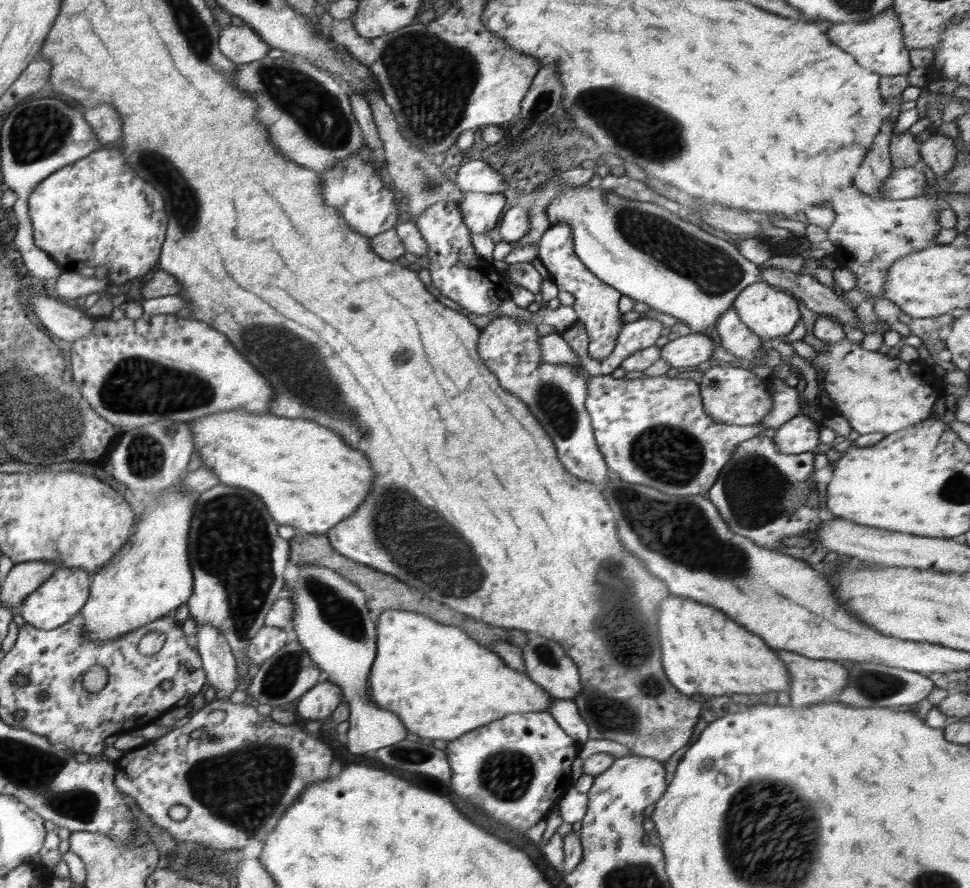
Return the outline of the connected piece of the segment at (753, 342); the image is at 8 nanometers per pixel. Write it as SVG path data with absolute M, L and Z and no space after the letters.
M731 306L723 315L718 317L716 329L721 338L720 344L737 357L737 363L740 361L750 361L754 365L762 352L762 347L767 348L767 341L754 332L740 321L738 313Z

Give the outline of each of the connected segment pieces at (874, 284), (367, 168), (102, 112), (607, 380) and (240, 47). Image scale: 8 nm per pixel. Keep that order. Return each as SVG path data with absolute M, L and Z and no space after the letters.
M846 188L838 194L830 205L836 212L834 222L827 228L827 236L834 243L834 253L831 256L838 268L850 268L856 276L856 290L866 294L866 301L862 301L856 308L856 315L860 321L860 329L864 333L881 333L877 327L867 327L867 323L881 320L874 312L874 304L884 297L884 282L888 276L888 268L896 260L920 252L935 242L940 232L940 223L936 221L938 214L946 210L950 204L939 197L920 195L907 199L874 199L862 194L858 188Z
M350 156L320 173L320 192L326 206L334 207L354 231L368 238L395 227L400 222L401 204L389 181L376 176L376 170L365 158Z
M102 104L102 108L86 110L86 120L90 120L93 131L97 133L98 140L103 146L117 143L122 136L122 118L114 106Z
M582 374L588 379L585 407L591 418L596 445L609 470L614 477L654 488L666 495L706 495L734 454L734 447L738 446L738 443L757 437L767 429L762 424L737 426L715 422L704 412L698 383L693 380L668 378L665 375L628 380L624 377L612 378L611 374Z
M248 25L226 26L219 31L219 49L236 65L268 56L270 46Z

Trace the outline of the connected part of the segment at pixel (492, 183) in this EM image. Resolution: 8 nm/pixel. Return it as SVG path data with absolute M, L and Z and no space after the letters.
M480 159L457 167L452 172L452 178L462 192L496 194L496 192L503 193L508 186L504 175Z

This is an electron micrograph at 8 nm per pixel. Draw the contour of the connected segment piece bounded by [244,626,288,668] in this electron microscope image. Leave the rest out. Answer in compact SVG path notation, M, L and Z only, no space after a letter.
M262 627L244 652L244 659L248 659L250 668L255 664L262 666L266 659L280 651L288 641L287 633L282 628Z

